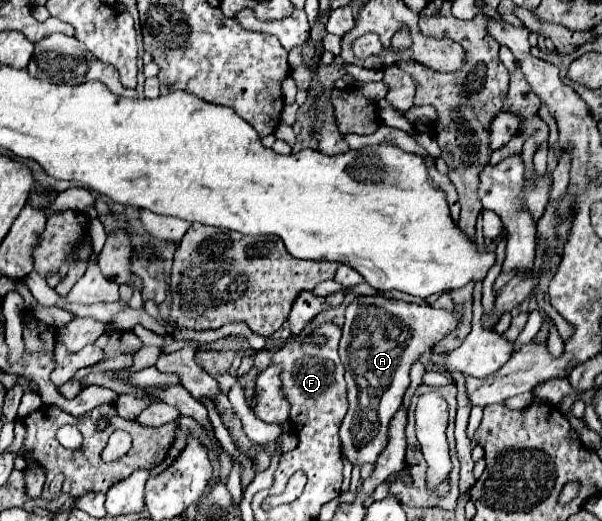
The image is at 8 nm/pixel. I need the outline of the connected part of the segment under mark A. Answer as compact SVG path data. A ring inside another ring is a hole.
M361 295L355 297L345 311L343 337L339 343L341 363L345 365L345 381L349 391L349 411L339 427L339 439L343 443L343 455L351 465L375 463L377 455L385 449L389 439L389 419L401 407L401 399L405 389L409 387L409 369L415 361L419 361L425 353L431 353L433 347L449 335L449 331L457 329L461 323L463 311L447 311L435 309L433 305L417 305L405 303L397 299L387 299L383 295ZM389 319L399 325L399 331L391 333ZM357 337L363 339L361 357L357 359ZM377 385L387 385L385 391L377 397Z

